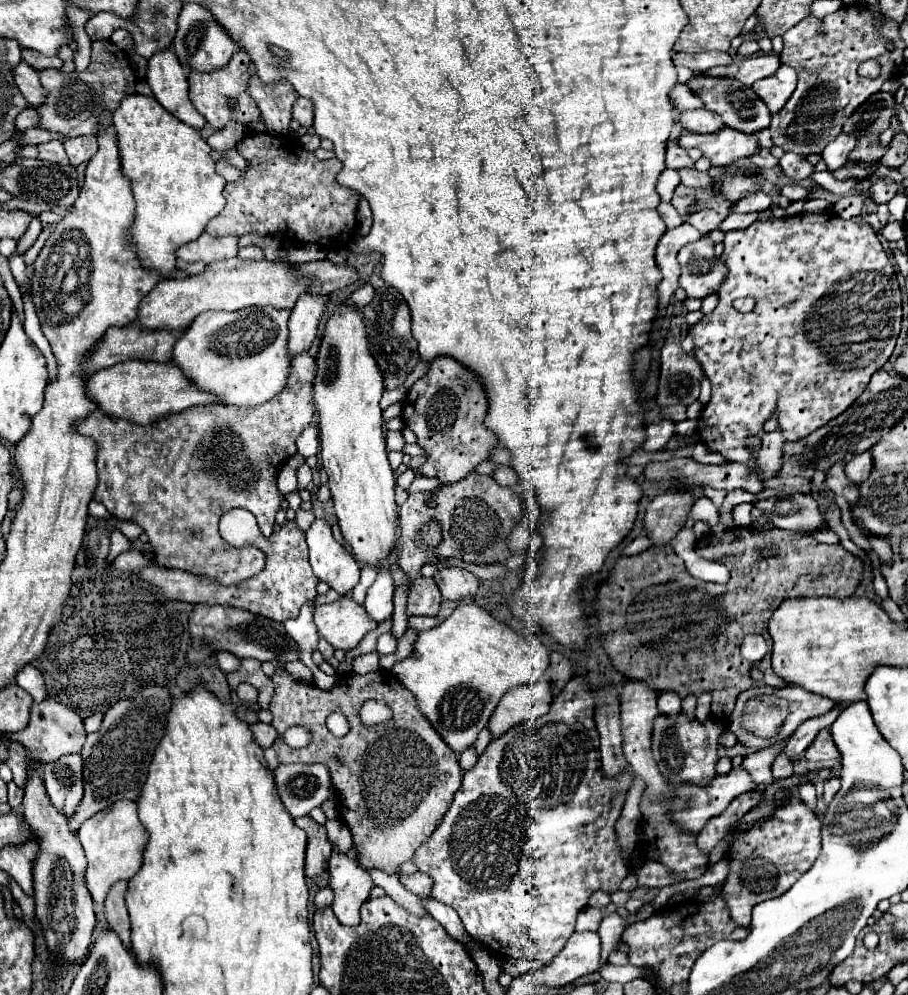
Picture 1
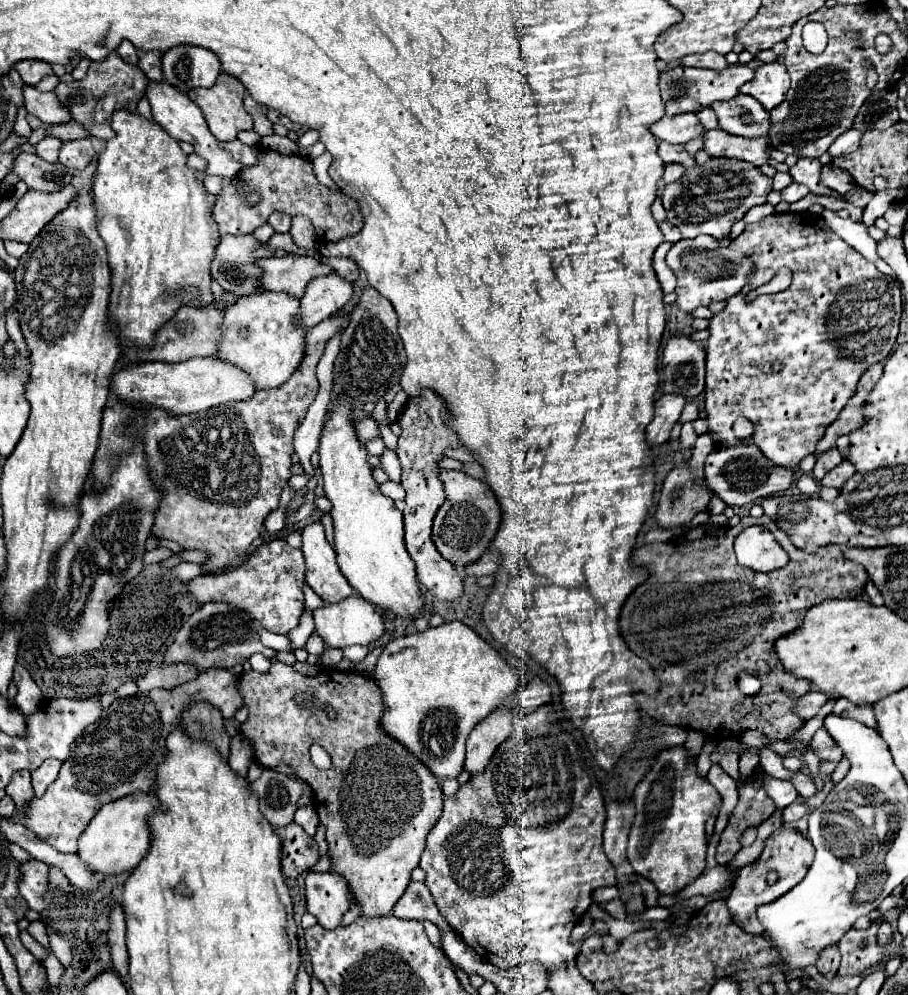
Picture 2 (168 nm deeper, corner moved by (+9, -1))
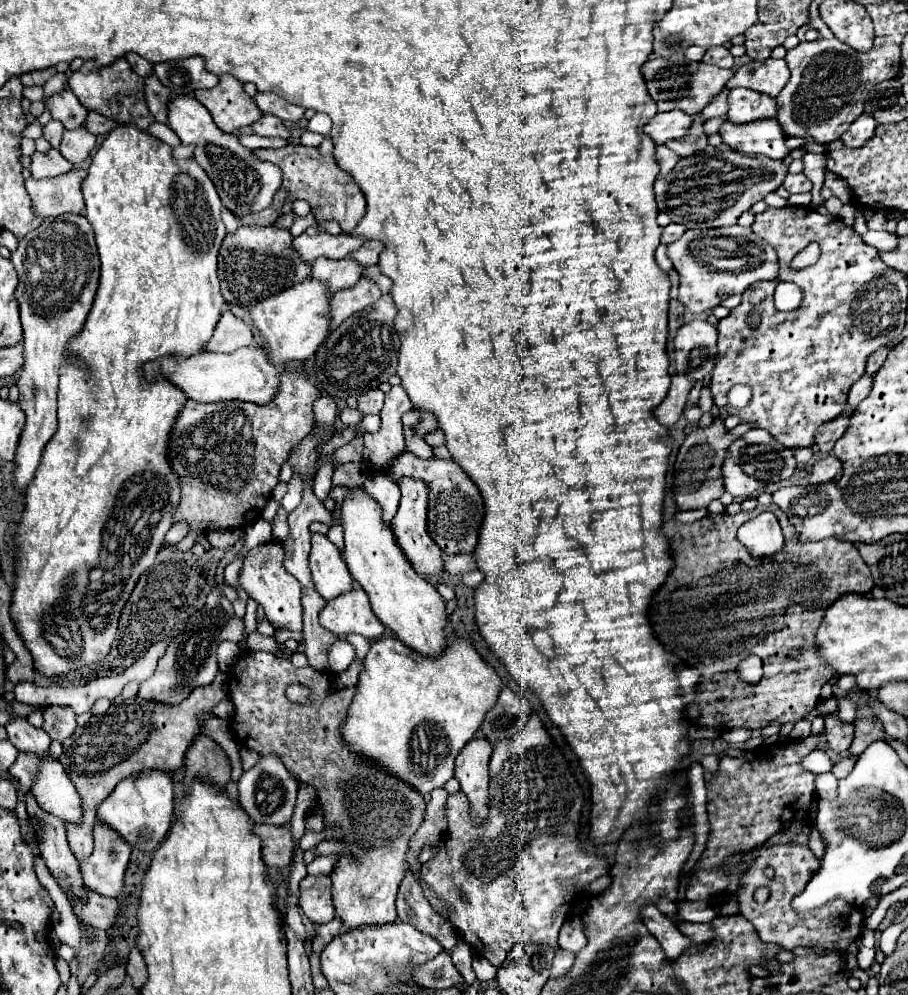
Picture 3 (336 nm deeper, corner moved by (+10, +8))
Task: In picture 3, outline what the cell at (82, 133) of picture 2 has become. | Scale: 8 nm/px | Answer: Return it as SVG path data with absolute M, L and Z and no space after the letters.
M88 113L88 117L86 117L86 121L84 121L82 127L88 129L90 133L94 133L94 135L106 135L106 133L112 131L116 125L118 125L116 121L104 119L104 117L100 117L100 113Z

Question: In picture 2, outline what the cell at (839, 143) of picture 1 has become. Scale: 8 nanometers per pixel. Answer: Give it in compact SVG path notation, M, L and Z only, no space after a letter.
M851 128L847 134L841 134L841 136L831 144L829 154L831 154L833 158L851 154L853 150L857 150L857 146L859 146L859 142L861 142L861 134L863 134L863 132L861 132L861 130L855 130L855 128Z

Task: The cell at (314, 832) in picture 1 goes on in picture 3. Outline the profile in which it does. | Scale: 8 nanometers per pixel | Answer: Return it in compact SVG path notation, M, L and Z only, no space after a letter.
M256 825L254 833L262 837L262 857L270 867L292 865L296 841L286 825Z

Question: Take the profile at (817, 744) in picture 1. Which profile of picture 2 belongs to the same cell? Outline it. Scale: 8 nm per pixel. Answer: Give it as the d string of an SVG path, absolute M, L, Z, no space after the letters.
M819 728L811 740L811 746L815 748L815 752L819 754L821 760L827 760L827 762L839 762L843 758L843 750L837 748L837 742L833 742L831 734L825 730L825 728Z

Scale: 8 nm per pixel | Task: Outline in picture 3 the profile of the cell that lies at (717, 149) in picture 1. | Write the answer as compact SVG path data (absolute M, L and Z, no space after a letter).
M776 119L754 121L748 125L732 125L724 121L720 125L720 137L732 149L740 153L760 153L770 159L784 159L790 149L784 145L784 133L780 133L780 125Z

